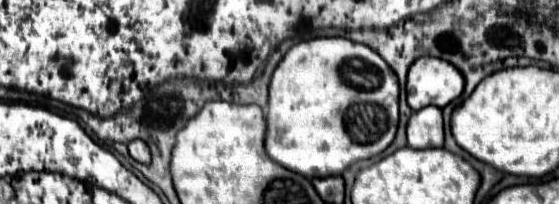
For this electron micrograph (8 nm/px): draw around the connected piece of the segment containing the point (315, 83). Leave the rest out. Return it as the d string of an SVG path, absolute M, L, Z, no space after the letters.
M317 37L301 41L283 55L273 71L265 119L265 151L275 163L311 179L341 175L351 163L379 155L395 139L399 123L397 75L373 49L345 37Z

